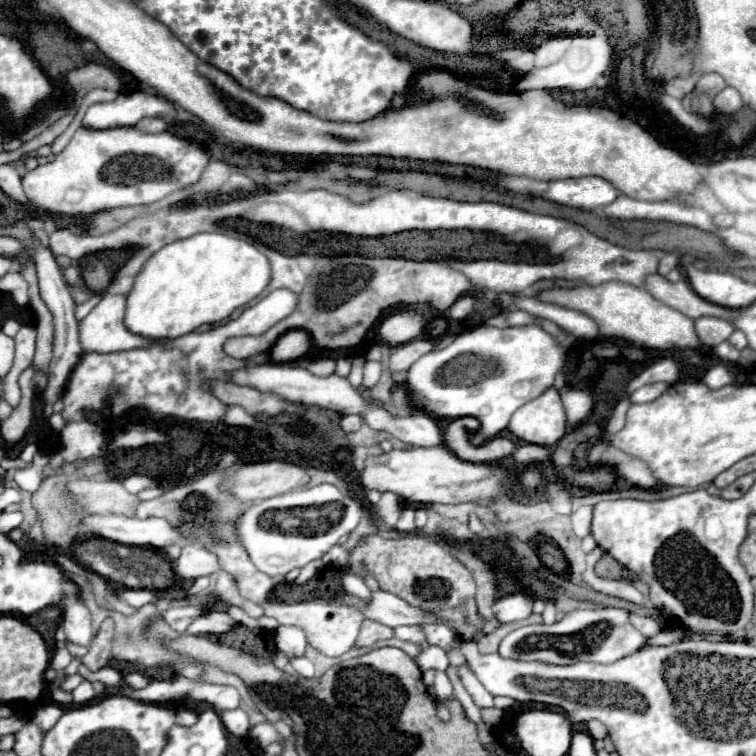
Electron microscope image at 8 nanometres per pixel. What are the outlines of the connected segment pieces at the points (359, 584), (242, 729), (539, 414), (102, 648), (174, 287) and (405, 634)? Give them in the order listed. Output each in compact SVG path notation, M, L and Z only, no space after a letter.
M343 571L343 573L341 573L341 583L343 583L343 587L345 587L349 593L353 593L353 595L357 595L357 597L369 597L369 587L365 585L365 581L361 581L359 577L355 577L353 573Z
M235 709L235 711L221 711L221 721L225 725L225 729L235 735L235 737L247 737L251 731L251 723L249 717L243 709Z
M555 389L519 407L509 423L509 431L527 443L553 447L565 435L566 414Z
M107 619L107 621L103 621L99 633L93 637L89 653L81 659L81 663L89 671L99 671L109 663L109 659L111 659L111 637L113 637L113 621Z
M197 233L193 237L165 245L147 259L143 269L137 273L131 291L127 293L125 327L131 333L149 339L169 339L187 335L205 323L213 325L227 319L235 309L255 299L269 285L269 279L271 279L269 261L253 245L223 233Z
M423 625L399 627L399 629L395 629L395 635L397 635L399 639L403 639L403 641L409 641L409 643L413 643L413 645L421 647L421 651L425 651L425 649L429 647L427 637L425 637L425 633L423 633Z

